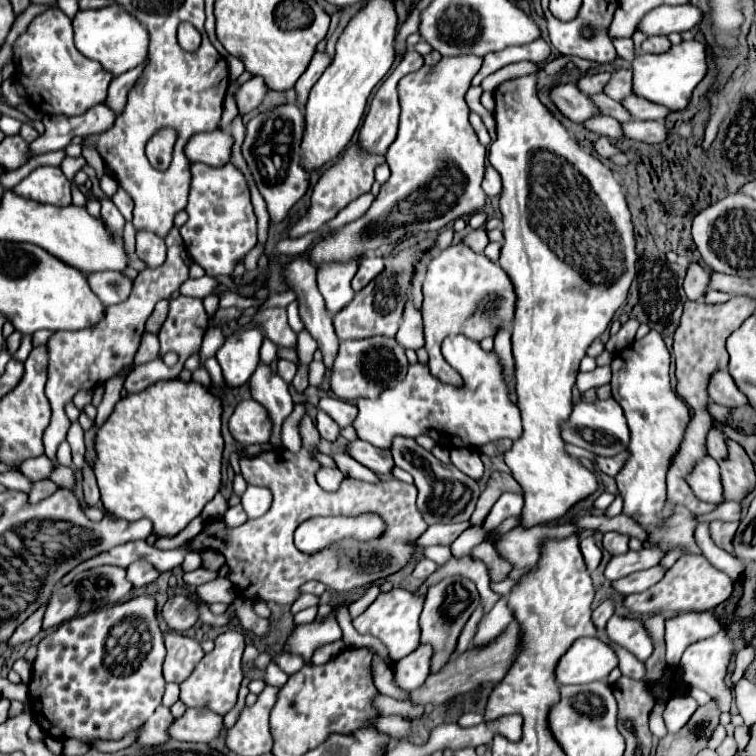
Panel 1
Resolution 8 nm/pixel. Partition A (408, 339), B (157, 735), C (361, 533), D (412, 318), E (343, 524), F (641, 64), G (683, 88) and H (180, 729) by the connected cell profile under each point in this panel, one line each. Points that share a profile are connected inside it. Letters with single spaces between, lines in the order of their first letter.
A D
B
C E
F G
H

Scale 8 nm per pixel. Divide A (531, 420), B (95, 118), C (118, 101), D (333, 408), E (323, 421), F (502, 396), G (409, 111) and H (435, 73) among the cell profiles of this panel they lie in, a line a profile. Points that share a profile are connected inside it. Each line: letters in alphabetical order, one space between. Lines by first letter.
A
B
C
D
E
F
G H

